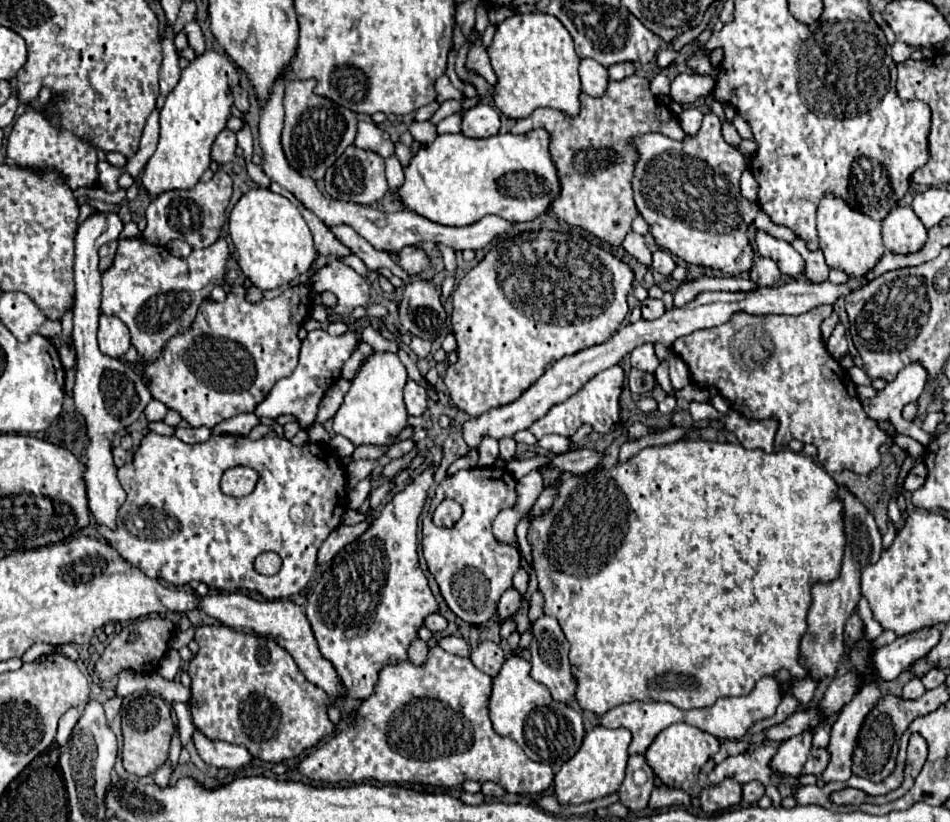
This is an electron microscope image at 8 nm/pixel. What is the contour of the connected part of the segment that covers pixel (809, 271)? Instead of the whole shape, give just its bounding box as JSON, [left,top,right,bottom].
[793,238,829,282]

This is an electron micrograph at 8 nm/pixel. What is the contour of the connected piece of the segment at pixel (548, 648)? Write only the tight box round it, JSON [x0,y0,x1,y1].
[531,616,575,702]

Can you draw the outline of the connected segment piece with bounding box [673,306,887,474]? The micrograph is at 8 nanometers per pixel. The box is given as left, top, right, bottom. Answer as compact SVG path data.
M817 306L813 312L801 316L733 316L733 320L707 330L697 330L681 336L673 344L673 352L679 354L699 386L717 386L719 392L729 400L731 408L745 418L767 418L777 416L779 430L775 444L785 448L791 438L815 444L819 450L821 466L833 474L841 470L851 470L855 474L869 474L881 462L879 448L887 442L887 432L869 418L857 398L855 384L841 364L829 354L821 338L821 322L829 318L833 306Z

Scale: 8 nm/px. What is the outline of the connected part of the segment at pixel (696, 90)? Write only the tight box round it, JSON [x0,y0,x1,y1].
[671,72,715,104]

